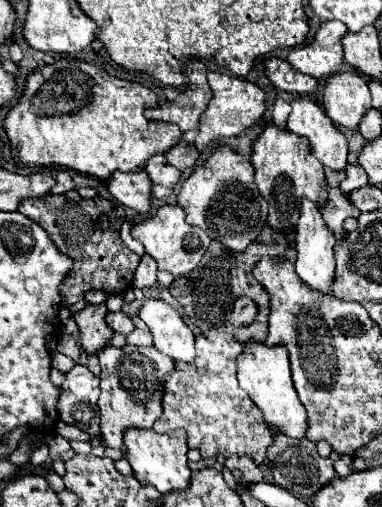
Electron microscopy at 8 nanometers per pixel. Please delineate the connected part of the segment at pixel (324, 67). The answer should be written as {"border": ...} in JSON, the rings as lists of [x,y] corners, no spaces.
{"border":[[[323,22],[315,40],[305,48],[295,48],[289,52],[287,62],[301,74],[313,78],[329,78],[337,74],[343,64],[341,38],[347,34],[347,26],[333,22]]]}

